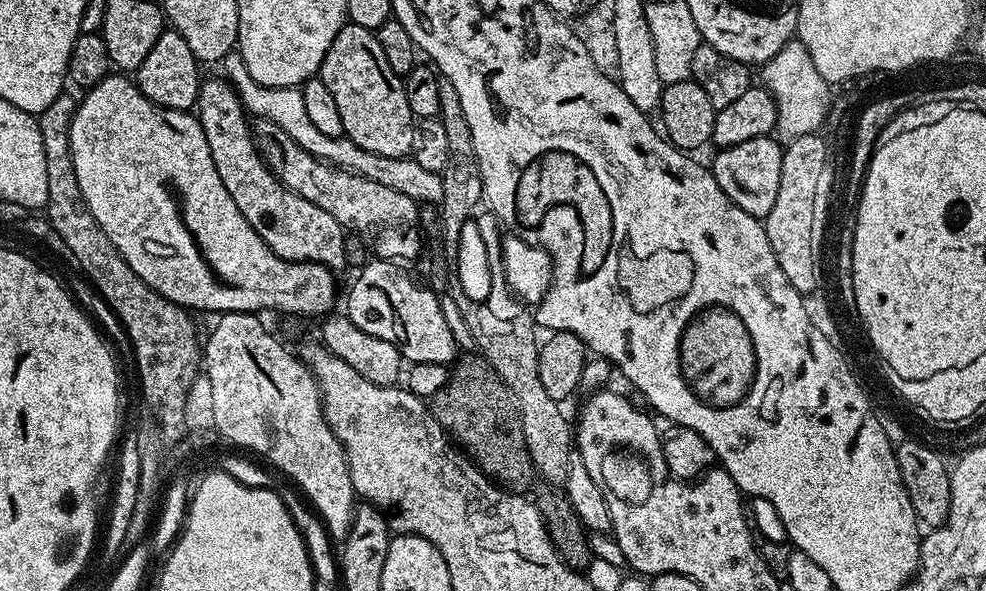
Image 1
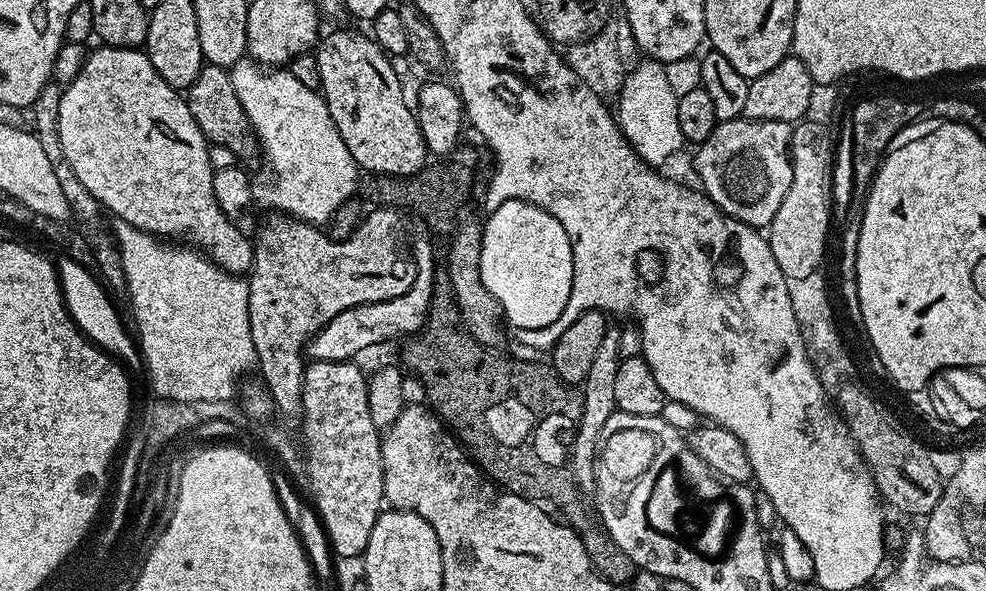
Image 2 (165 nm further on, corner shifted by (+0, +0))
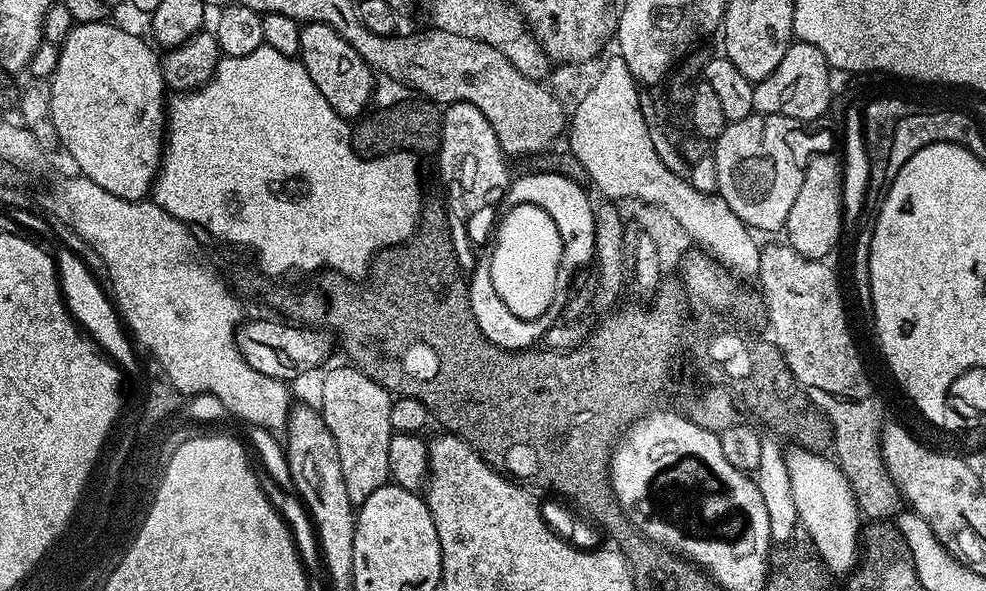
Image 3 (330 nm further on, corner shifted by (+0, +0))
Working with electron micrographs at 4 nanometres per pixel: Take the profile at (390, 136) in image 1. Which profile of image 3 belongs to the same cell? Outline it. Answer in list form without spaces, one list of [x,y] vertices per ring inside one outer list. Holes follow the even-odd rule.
[[[304,24],[300,29],[298,59],[303,64],[306,74],[310,74],[310,78],[314,78],[314,86],[318,86],[318,90],[322,90],[322,98],[326,98],[326,102],[330,102],[330,106],[334,106],[336,113],[345,118],[359,118],[365,115],[367,108],[364,107],[372,100],[374,73],[368,63],[360,57],[358,50],[354,50],[354,46],[350,46],[350,42],[346,42],[346,38],[342,38],[333,28],[325,24]]]

